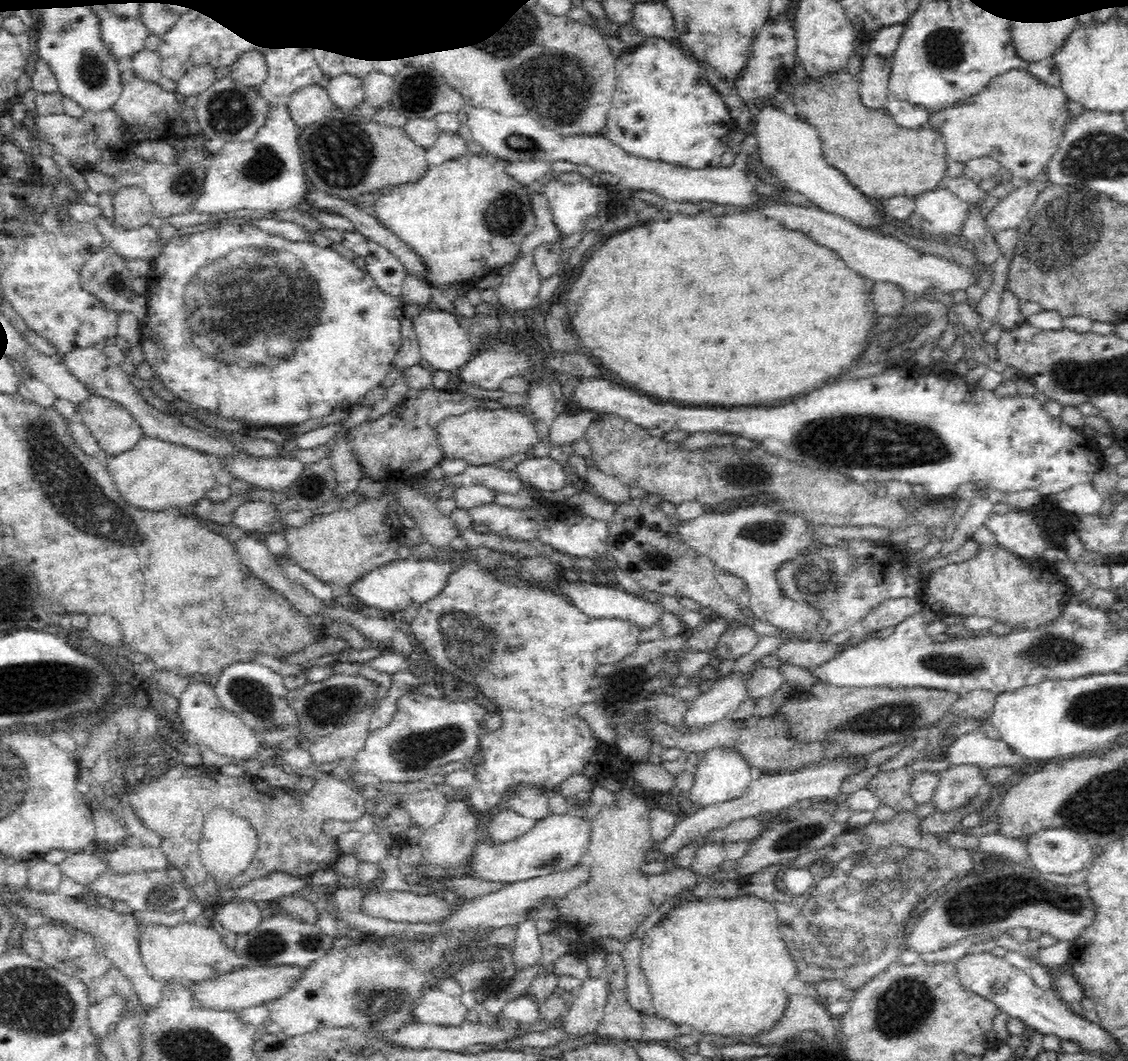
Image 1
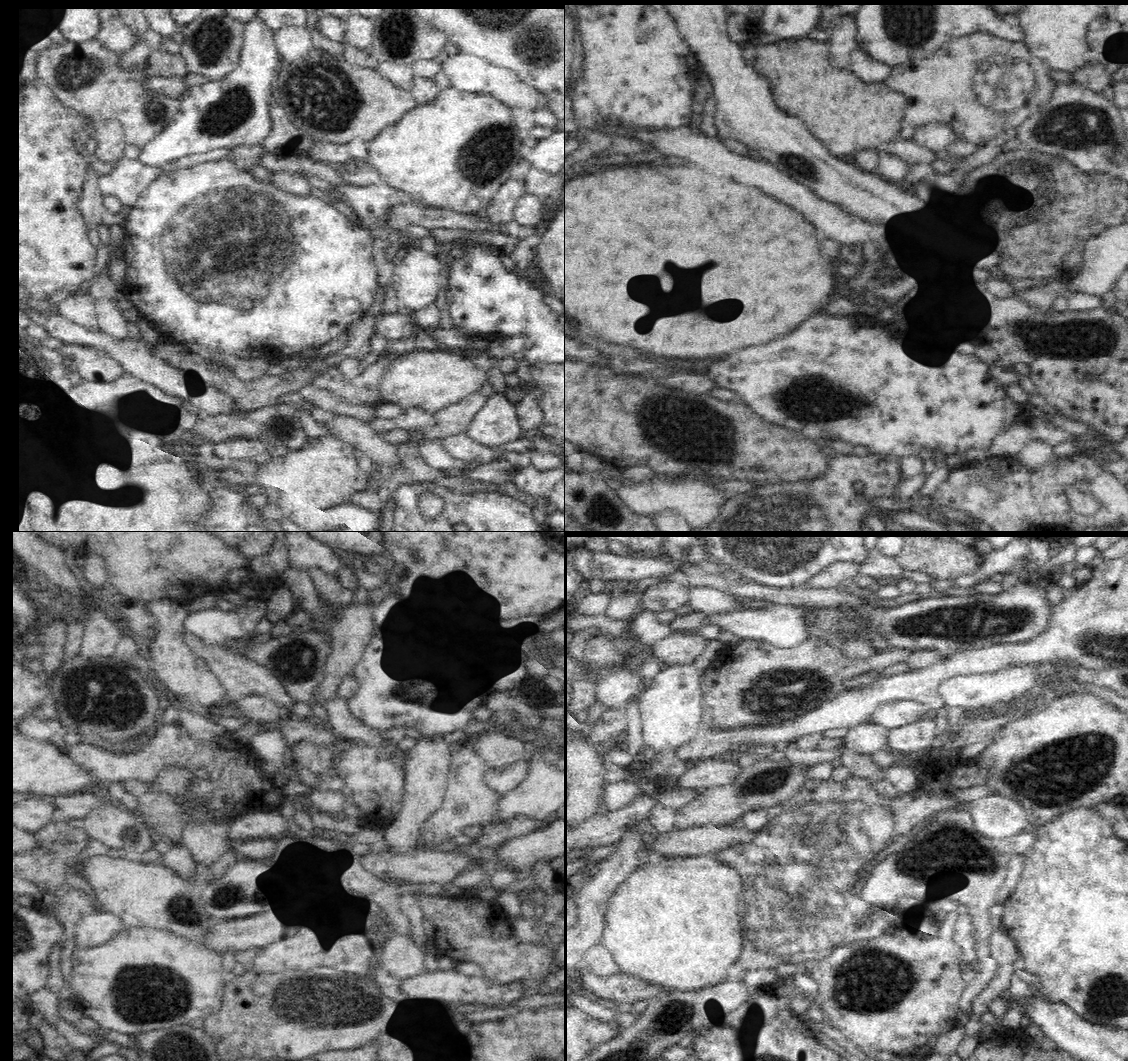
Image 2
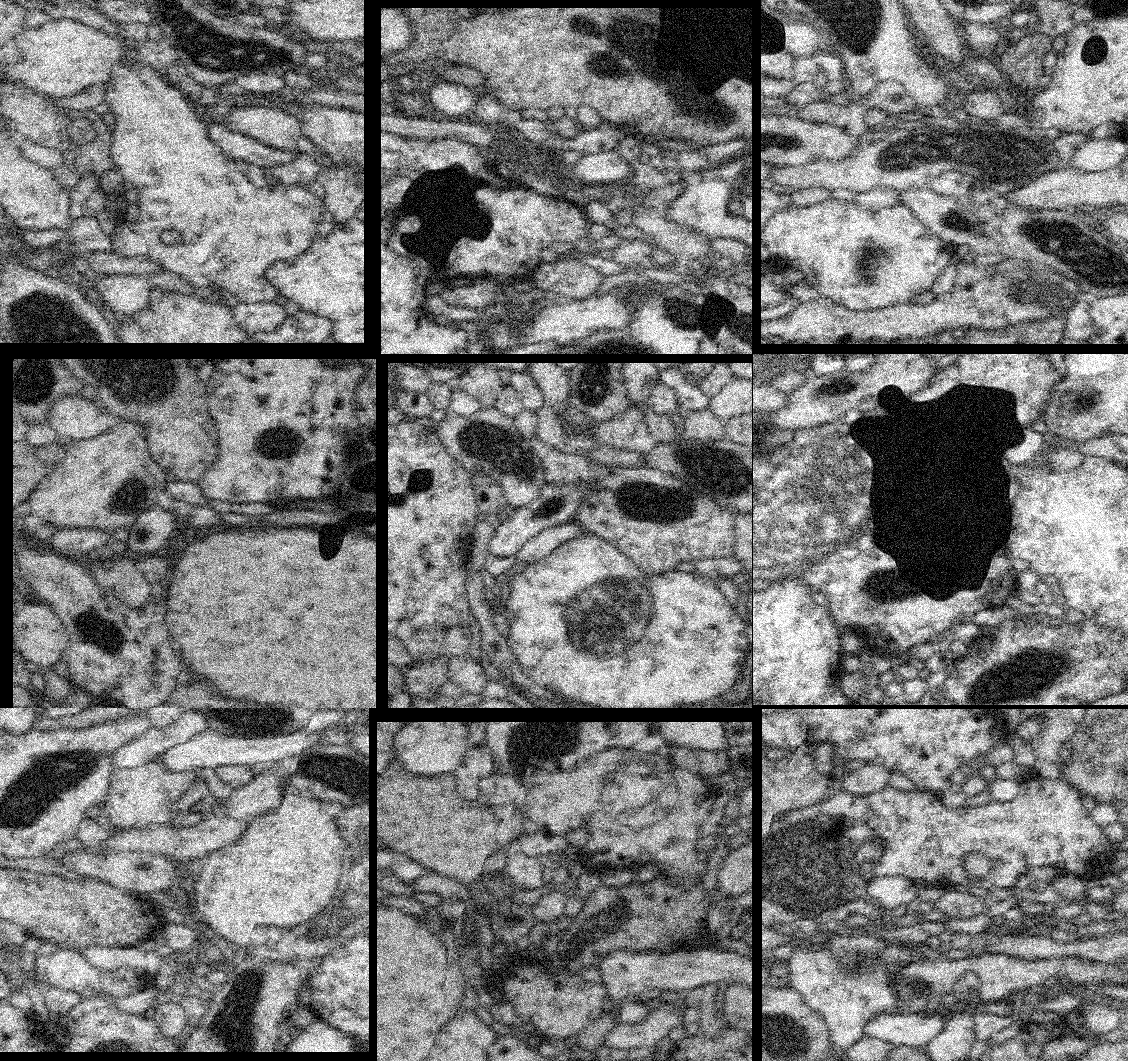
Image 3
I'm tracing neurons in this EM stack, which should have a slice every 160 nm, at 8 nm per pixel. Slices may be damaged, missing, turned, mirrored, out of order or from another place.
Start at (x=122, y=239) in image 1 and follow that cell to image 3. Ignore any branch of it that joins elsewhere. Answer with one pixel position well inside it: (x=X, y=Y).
(x=540, y=546)

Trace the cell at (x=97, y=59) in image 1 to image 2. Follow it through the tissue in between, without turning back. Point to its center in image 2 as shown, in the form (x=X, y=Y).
(x=79, y=23)

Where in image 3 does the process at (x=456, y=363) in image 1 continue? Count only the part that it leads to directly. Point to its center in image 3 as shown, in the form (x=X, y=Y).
(x=40, y=639)

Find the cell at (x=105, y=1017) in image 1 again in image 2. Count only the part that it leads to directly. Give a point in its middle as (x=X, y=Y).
(x=95, y=929)

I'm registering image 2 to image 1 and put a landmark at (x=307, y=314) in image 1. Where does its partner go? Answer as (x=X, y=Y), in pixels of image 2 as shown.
(x=282, y=258)

